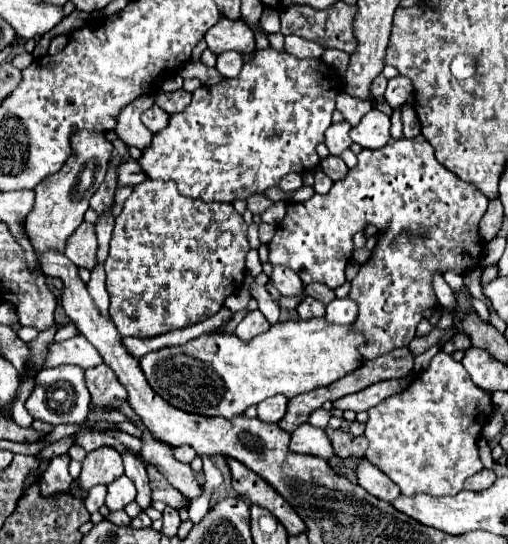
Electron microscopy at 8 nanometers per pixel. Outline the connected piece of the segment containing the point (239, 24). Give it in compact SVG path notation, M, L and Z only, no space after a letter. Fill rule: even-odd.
M222 17L212 29L204 35L208 49L214 53L224 53L228 49L240 51L240 53L254 53L256 51L256 39L252 29L242 21L232 21Z

